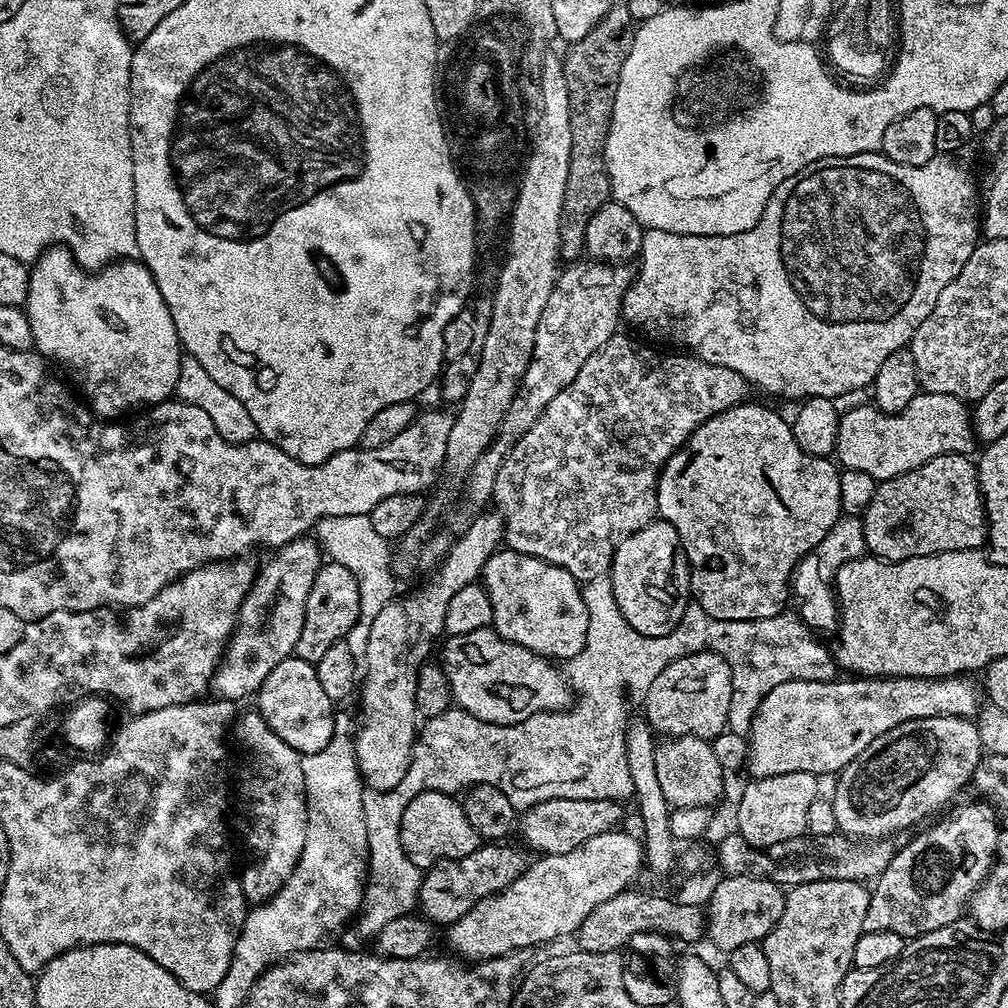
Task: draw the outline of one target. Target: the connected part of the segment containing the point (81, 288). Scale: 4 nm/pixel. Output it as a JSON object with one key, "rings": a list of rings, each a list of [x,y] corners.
{"rings":[[[46,248],[31,265],[28,301],[22,307],[30,318],[35,351],[45,361],[61,364],[72,371],[77,386],[84,391],[83,399],[97,417],[112,422],[131,408],[163,404],[175,393],[182,363],[178,330],[158,290],[158,282],[154,282],[150,270],[139,259],[125,258],[107,268],[85,270],[67,248]]]}

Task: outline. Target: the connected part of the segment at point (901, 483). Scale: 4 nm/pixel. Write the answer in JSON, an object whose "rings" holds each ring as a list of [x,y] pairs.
{"rings":[[[959,452],[930,458],[922,466],[889,480],[879,481],[863,514],[866,549],[871,555],[889,562],[905,560],[911,556],[929,556],[939,552],[980,550],[985,547],[988,535],[988,517],[984,511],[984,496],[980,493],[980,474],[975,463]]]}

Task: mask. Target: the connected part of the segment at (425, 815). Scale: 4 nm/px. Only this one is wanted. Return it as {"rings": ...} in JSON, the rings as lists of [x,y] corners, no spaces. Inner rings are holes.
{"rings":[[[420,792],[402,810],[400,823],[400,841],[402,850],[414,866],[427,870],[439,860],[466,858],[482,843],[481,836],[470,824],[464,813],[464,805],[455,795],[446,792]]]}

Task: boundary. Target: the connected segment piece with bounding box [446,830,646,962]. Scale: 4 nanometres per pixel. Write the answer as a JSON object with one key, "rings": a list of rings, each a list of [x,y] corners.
{"rings":[[[620,831],[598,834],[598,838],[582,842],[582,846],[578,846],[578,850],[570,850],[570,854],[541,855],[529,863],[526,871],[515,876],[511,884],[506,884],[495,892],[489,892],[487,896],[481,896],[472,907],[447,925],[448,944],[456,948],[455,955],[468,962],[489,960],[520,950],[516,948],[532,948],[535,944],[548,944],[559,936],[571,937],[586,918],[586,914],[594,910],[594,906],[602,906],[602,902],[625,891],[640,867],[645,867],[643,843],[637,837],[635,840],[630,833]]]}

